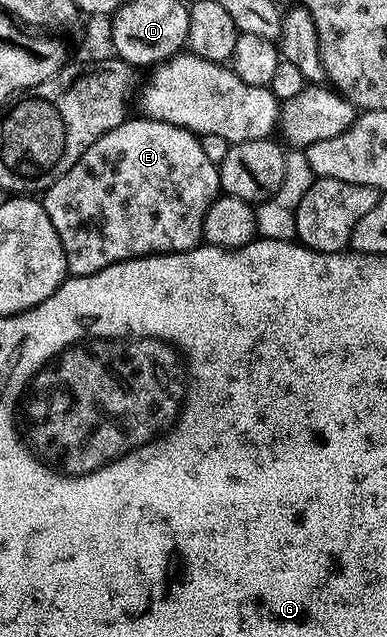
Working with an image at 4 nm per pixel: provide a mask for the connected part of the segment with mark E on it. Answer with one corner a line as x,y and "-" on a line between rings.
125,118
122,125
98,137
74,166
43,192
44,208
62,241
72,275
93,275
115,263
146,255
191,251
201,242
206,213
221,194
219,166
202,153
200,140
193,132
157,119
139,118

